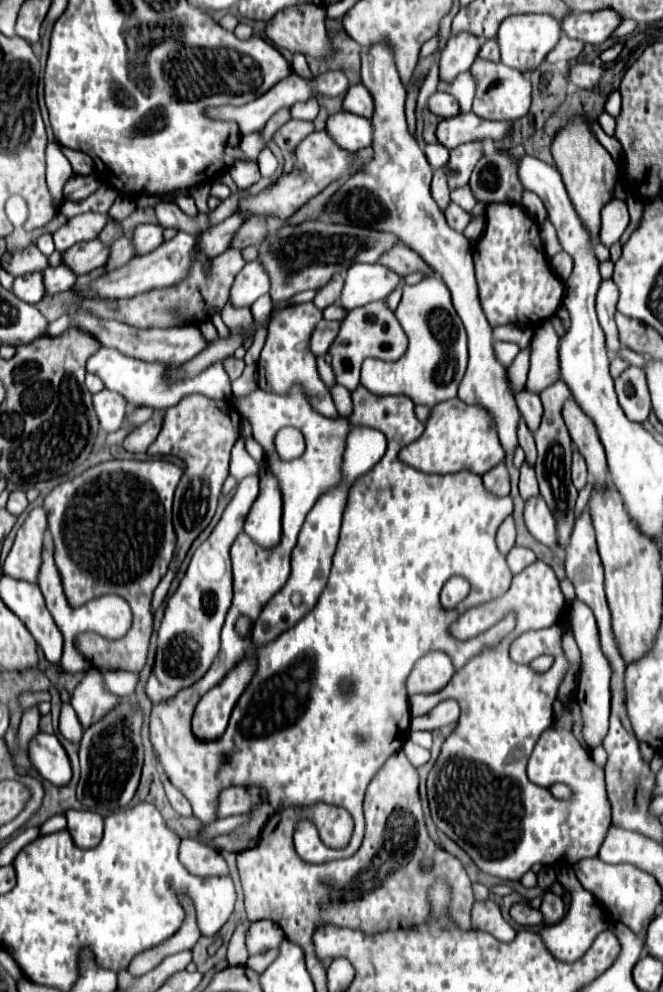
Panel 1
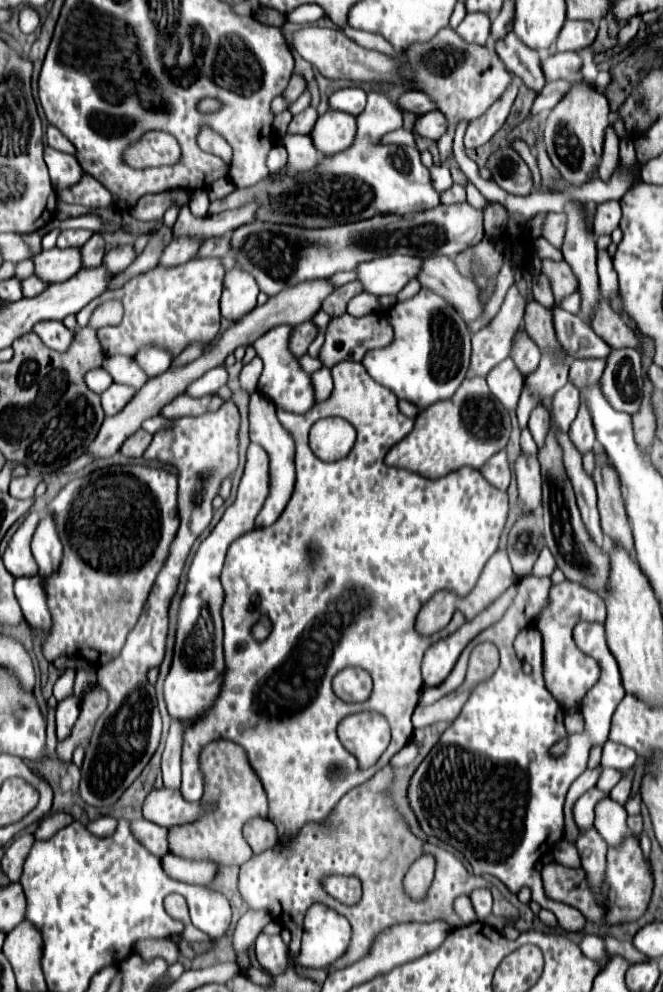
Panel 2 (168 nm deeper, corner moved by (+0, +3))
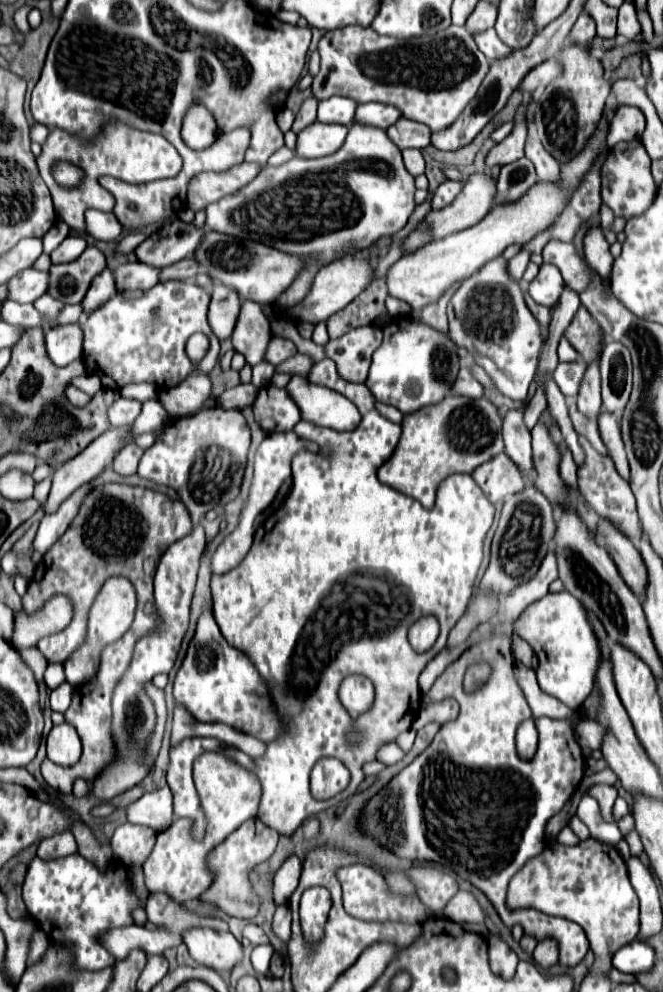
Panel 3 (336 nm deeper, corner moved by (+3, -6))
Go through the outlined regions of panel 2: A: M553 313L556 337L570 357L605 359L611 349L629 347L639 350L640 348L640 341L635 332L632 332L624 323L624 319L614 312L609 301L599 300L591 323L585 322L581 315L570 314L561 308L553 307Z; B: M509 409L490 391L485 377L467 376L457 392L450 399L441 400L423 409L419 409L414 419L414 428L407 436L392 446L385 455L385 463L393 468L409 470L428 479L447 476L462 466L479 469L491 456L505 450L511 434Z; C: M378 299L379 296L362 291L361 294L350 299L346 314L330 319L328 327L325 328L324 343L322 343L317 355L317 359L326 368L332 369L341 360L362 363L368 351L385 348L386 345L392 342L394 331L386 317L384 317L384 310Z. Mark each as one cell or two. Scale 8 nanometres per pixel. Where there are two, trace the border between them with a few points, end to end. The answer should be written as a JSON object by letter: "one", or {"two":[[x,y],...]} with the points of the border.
{"A":{"two":[[589,323],[591,329],[611,348]]},"B":"one","C":{"two":[[347,313],[361,316],[368,312],[376,311],[383,314]]}}

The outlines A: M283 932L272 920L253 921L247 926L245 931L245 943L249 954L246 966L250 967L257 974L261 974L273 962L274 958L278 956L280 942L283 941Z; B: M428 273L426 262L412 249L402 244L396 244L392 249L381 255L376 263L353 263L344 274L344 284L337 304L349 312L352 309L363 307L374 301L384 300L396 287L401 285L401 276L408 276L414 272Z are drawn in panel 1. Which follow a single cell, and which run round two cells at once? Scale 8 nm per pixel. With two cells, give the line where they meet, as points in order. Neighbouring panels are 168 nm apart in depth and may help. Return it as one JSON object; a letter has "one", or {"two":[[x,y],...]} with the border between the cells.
{"A":{"two":[[276,949],[265,949],[261,953],[249,956]]},"B":{"two":[[376,262],[389,268],[401,275]]}}

